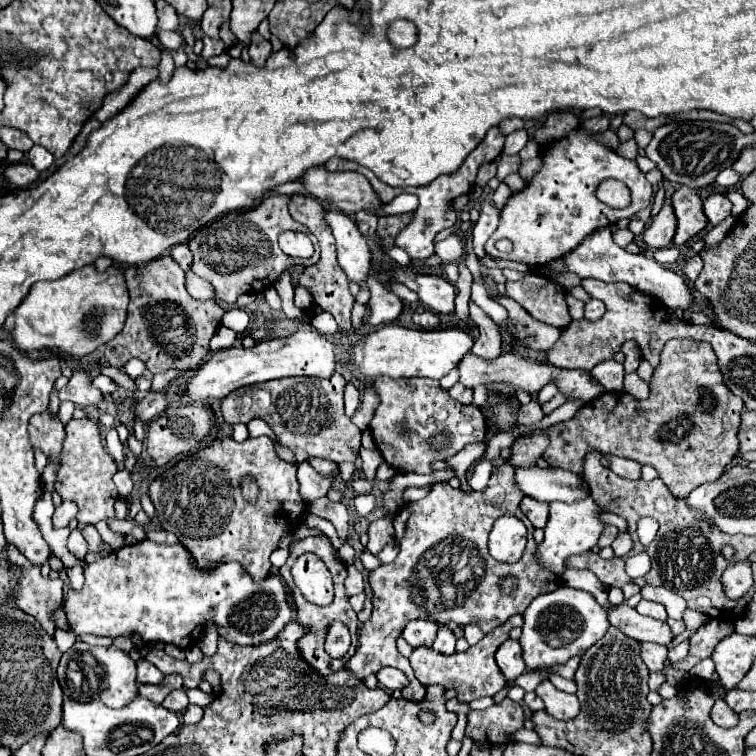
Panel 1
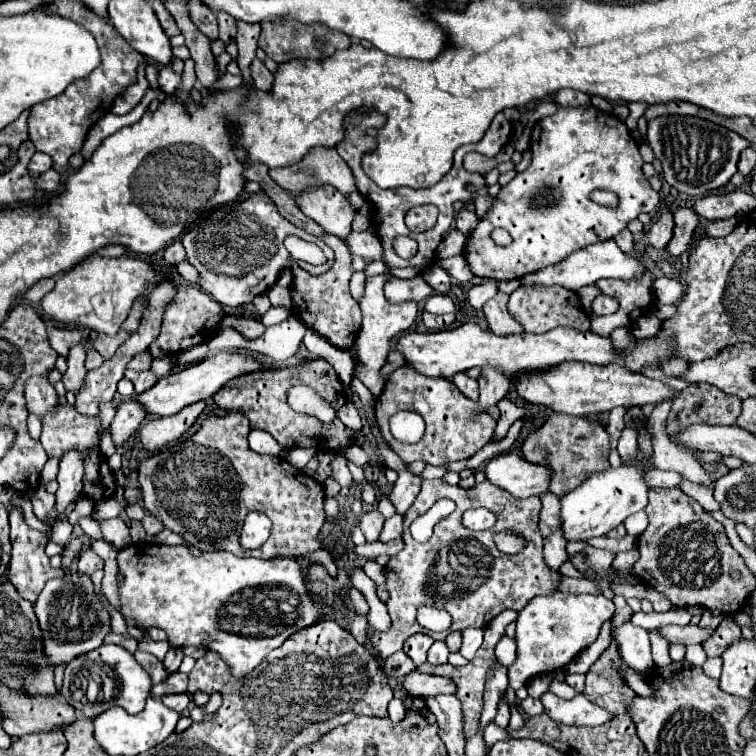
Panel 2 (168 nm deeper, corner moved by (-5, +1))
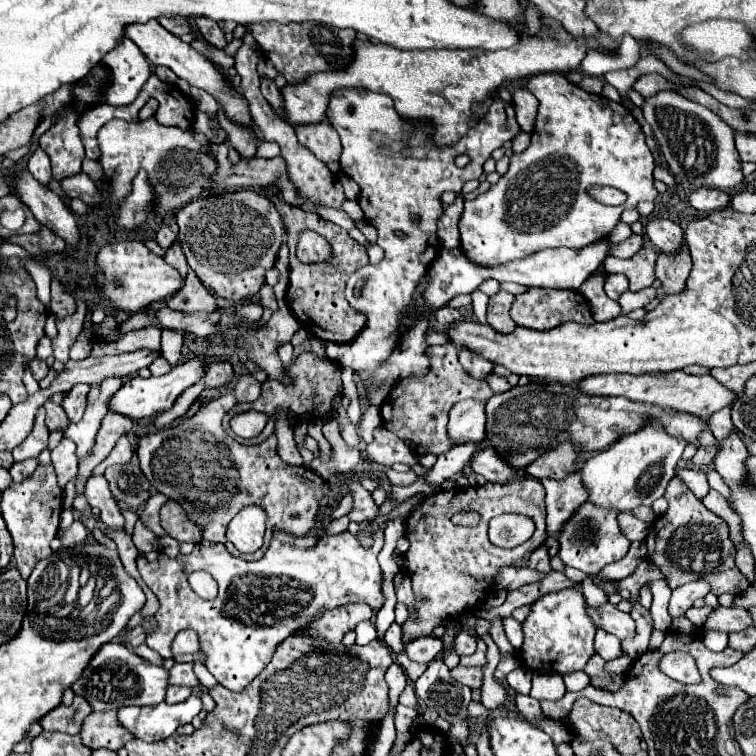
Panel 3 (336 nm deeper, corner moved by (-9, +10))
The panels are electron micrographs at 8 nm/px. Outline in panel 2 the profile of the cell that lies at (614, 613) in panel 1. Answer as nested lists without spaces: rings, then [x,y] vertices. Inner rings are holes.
[[[687,624],[687,626],[663,626],[659,628],[659,632],[667,638],[667,642],[689,646],[689,644],[703,644],[715,630]]]

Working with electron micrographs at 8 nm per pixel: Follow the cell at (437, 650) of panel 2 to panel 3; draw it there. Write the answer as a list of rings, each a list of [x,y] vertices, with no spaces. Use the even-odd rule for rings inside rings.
[[[431,659],[427,663],[425,673],[415,681],[415,693],[423,703],[431,709],[435,709],[447,723],[449,729],[445,731],[447,739],[453,743],[463,745],[469,739],[469,703],[471,703],[471,689],[467,685],[459,685],[457,681],[451,681],[449,669],[441,659]]]

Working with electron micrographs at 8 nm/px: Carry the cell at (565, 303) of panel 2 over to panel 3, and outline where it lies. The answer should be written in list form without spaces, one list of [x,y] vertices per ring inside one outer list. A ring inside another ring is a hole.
[[[531,287],[525,293],[515,295],[513,307],[511,307],[511,317],[517,325],[521,327],[531,327],[531,329],[553,329],[555,325],[561,325],[565,321],[577,321],[577,323],[593,323],[593,315],[589,311],[589,305],[585,297],[579,291],[573,289],[541,289],[541,287]]]

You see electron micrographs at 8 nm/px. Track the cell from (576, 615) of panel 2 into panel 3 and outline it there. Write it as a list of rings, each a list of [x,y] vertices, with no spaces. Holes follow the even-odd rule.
[[[577,587],[541,595],[531,603],[531,611],[521,625],[525,639],[519,649],[519,657],[523,667],[531,671],[557,671],[561,675],[581,671],[589,657],[595,653],[595,625],[587,613],[587,599]]]

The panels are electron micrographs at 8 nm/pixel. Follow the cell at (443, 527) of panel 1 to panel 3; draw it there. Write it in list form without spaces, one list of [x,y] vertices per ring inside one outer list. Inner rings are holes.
[[[525,477],[525,479],[517,479],[511,483],[485,483],[481,487],[467,487],[467,489],[449,489],[449,491],[437,491],[429,497],[425,497],[419,505],[417,511],[409,513],[405,519],[405,527],[407,527],[407,539],[411,543],[409,551],[403,555],[403,571],[411,577],[413,583],[413,595],[415,595],[415,611],[413,611],[413,619],[409,617],[403,623],[403,643],[409,643],[421,635],[429,635],[435,627],[441,625],[443,619],[455,619],[459,615],[463,615],[465,611],[477,609],[487,601],[487,593],[493,591],[495,587],[495,577],[499,573],[499,569],[503,567],[527,567],[529,565],[529,557],[531,553],[545,541],[545,487],[541,485],[539,479],[533,477]],[[463,509],[473,509],[477,513],[481,513],[481,523],[479,527],[455,527],[451,523],[451,517],[457,511]],[[501,513],[521,513],[521,515],[529,515],[535,521],[535,533],[533,537],[515,547],[515,549],[499,549],[497,545],[493,545],[487,537],[487,523],[491,517],[501,515]]]

